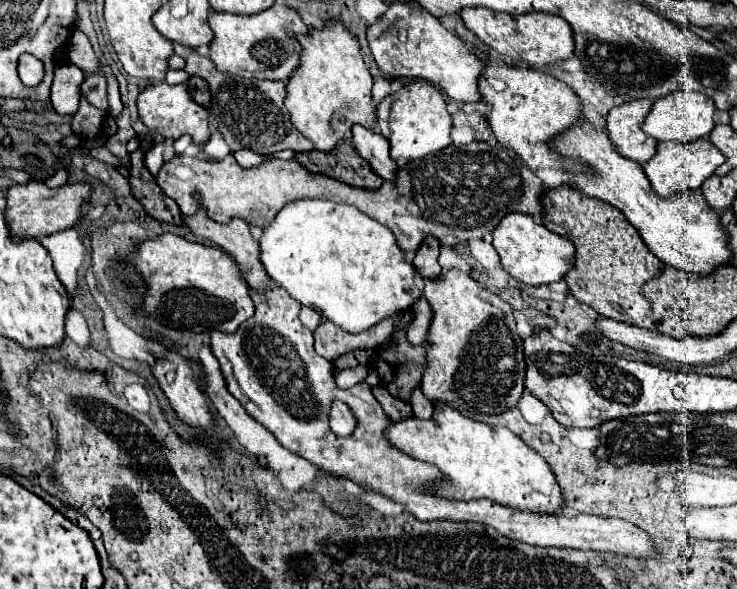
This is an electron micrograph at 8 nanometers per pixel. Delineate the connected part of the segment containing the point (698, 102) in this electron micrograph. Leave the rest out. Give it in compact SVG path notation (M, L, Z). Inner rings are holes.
M673 91L671 95L665 95L653 103L649 115L643 121L643 131L657 141L695 141L707 137L715 127L713 113L715 105L707 95L695 91Z

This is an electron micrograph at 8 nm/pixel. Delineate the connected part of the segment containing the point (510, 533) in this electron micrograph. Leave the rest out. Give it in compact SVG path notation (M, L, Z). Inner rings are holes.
M277 287L273 291L267 291L263 295L251 291L251 297L255 301L255 315L247 319L235 333L211 333L211 349L217 361L221 363L223 377L227 381L229 391L239 399L239 403L245 407L245 411L265 425L275 439L295 455L301 455L303 459L311 461L323 471L329 471L335 477L351 479L357 485L369 487L373 493L381 493L383 497L401 503L407 513L415 515L419 521L459 521L459 523L481 523L497 529L501 535L511 537L515 541L523 541L527 545L537 547L569 547L569 549L581 549L581 551L607 551L617 553L625 557L637 557L637 559L653 559L657 555L655 543L649 539L649 535L639 529L633 523L627 523L623 519L613 517L597 517L597 515L575 515L565 517L563 513L557 515L541 515L531 511L519 511L509 509L503 505L497 505L489 499L475 499L475 501L455 501L439 497L431 491L433 483L447 483L447 477L429 463L417 461L409 455L405 455L401 449L391 445L385 437L385 429L391 425L391 419L383 413L379 401L371 393L371 387L363 381L357 383L351 389L339 389L335 385L335 379L331 375L331 363L325 357L319 357L313 349L313 335L309 329L305 329L299 321L299 301L295 301L283 287ZM333 401L343 401L353 409L353 415L357 419L357 427L349 437L339 437L329 427L329 409Z

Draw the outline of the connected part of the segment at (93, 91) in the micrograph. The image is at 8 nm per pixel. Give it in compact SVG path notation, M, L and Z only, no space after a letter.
M87 75L83 85L81 85L81 95L89 101L89 105L109 111L109 101L107 101L107 83L103 75Z

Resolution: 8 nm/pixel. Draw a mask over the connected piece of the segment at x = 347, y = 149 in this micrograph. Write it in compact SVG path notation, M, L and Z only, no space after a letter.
M339 141L331 153L323 153L317 149L295 153L295 161L311 173L321 173L353 187L377 189L383 183L383 179L373 173L369 161L365 161L349 141Z

